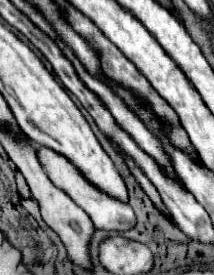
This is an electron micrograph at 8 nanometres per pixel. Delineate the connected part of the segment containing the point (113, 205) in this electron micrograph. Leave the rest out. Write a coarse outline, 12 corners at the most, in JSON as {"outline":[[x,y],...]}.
{"outline":[[52,149],[38,159],[56,187],[90,215],[98,229],[136,227],[126,203],[92,187]]}

